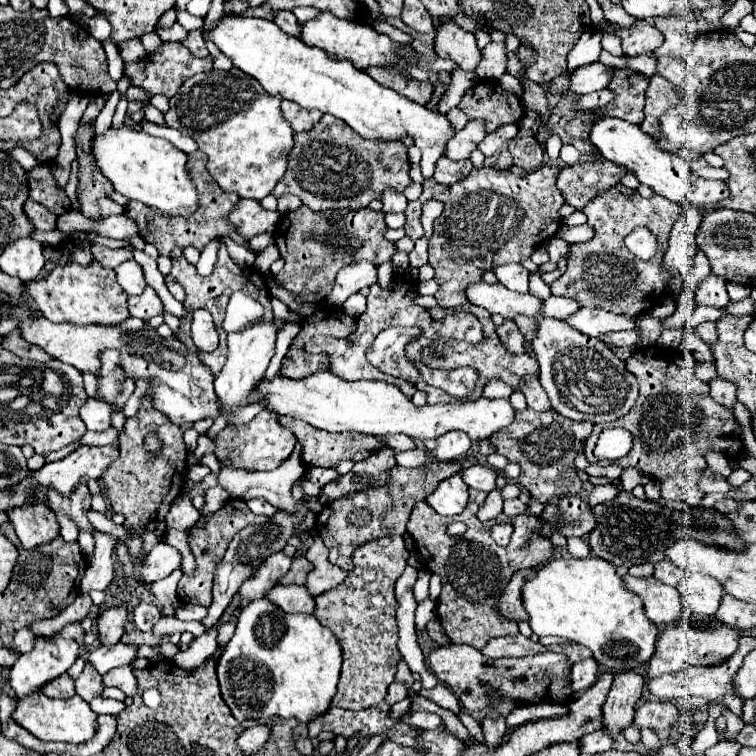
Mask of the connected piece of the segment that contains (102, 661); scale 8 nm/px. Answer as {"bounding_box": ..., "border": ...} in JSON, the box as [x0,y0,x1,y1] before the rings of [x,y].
{"bounding_box":[87,642,137,674],"border":[[[117,642],[117,644],[101,646],[101,648],[93,650],[87,658],[89,658],[89,662],[93,662],[93,666],[99,670],[99,674],[105,674],[111,668],[131,664],[137,658],[137,646]]]}

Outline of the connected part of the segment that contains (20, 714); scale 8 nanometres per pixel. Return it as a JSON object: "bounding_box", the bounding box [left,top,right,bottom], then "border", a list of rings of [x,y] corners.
{"bounding_box":[13,694,99,744],"border":[[[37,694],[31,698],[17,700],[13,718],[15,718],[15,722],[19,722],[25,730],[29,730],[39,740],[81,744],[95,736],[99,716],[91,710],[89,702],[85,702],[81,696],[73,696],[69,700],[55,700],[55,698],[47,698],[45,694]]]}

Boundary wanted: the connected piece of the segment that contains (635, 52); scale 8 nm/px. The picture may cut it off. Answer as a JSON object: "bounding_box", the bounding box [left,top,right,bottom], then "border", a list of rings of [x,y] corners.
{"bounding_box":[603,20,663,56],"border":[[[635,20],[635,24],[629,28],[621,28],[617,24],[605,22],[603,30],[621,38],[623,52],[627,56],[639,56],[645,52],[653,52],[663,42],[663,34],[657,30],[657,26],[649,24],[647,20]]]}

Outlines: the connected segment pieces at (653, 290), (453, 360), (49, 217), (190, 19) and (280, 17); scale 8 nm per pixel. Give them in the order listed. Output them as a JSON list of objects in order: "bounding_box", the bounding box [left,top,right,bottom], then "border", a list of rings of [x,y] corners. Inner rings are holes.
[{"bounding_box":[551,184,683,316],"border":[[[617,184],[597,194],[583,208],[583,212],[587,214],[587,222],[595,228],[595,238],[571,246],[567,272],[551,284],[551,292],[555,296],[575,298],[581,306],[595,306],[613,314],[627,316],[641,314],[657,306],[663,300],[667,280],[671,278],[661,266],[663,250],[669,246],[667,240],[671,228],[681,218],[683,208],[677,202],[669,202],[659,194],[655,194],[653,198],[643,198],[637,190]],[[635,226],[647,226],[659,236],[659,252],[647,262],[633,256],[623,242]]]},{"bounding_box":[423,304,539,392],"border":[[[467,304],[467,306],[461,306],[461,308],[455,308],[453,312],[471,312],[475,314],[481,324],[483,324],[483,342],[481,344],[467,344],[467,342],[459,342],[459,340],[439,340],[437,342],[437,354],[443,354],[439,358],[431,356],[431,352],[423,352],[423,362],[431,368],[459,368],[459,366],[473,366],[479,370],[481,374],[481,382],[487,384],[489,380],[501,380],[505,384],[509,384],[513,388],[513,392],[519,390],[519,384],[525,376],[533,376],[533,378],[539,378],[539,364],[533,356],[525,354],[525,356],[515,356],[515,354],[509,354],[505,350],[505,346],[501,344],[497,332],[495,332],[495,326],[493,326],[493,320],[491,320],[491,314],[485,310],[485,308],[479,308],[479,306],[473,306],[473,304]]]},{"bounding_box":[25,200,57,230],"border":[[[27,200],[25,202],[25,214],[31,218],[31,222],[37,226],[37,230],[55,230],[57,224],[57,216],[51,214],[45,206],[39,206],[37,202]]]},{"bounding_box":[177,12,203,30],"border":[[[177,12],[177,22],[185,28],[185,30],[197,30],[203,26],[203,18],[197,18],[197,16],[191,16],[187,12]]]},{"bounding_box":[273,10,301,38],"border":[[[281,10],[281,12],[275,14],[275,20],[273,20],[273,22],[275,22],[281,30],[285,30],[289,36],[301,38],[301,24],[299,24],[299,20],[295,18],[293,12],[285,12],[285,10]]]}]

